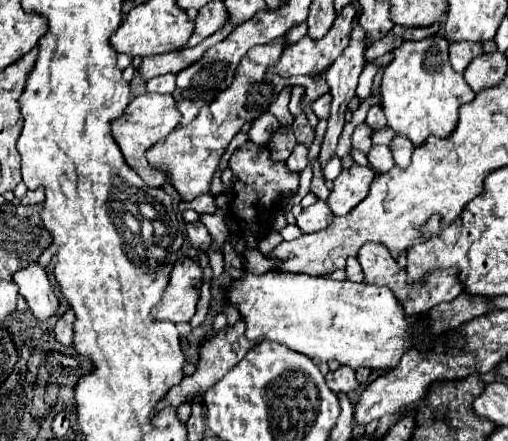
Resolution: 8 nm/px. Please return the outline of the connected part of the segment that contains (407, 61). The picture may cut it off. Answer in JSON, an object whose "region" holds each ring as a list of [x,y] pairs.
{"region":[[[424,38],[420,42],[404,42],[394,50],[394,60],[384,68],[382,76],[382,108],[388,118],[388,126],[396,132],[406,136],[414,146],[426,142],[428,136],[446,138],[452,134],[454,126],[458,124],[458,108],[466,102],[474,100],[474,90],[464,82],[464,76],[454,72],[448,60],[448,40],[444,38]]]}

